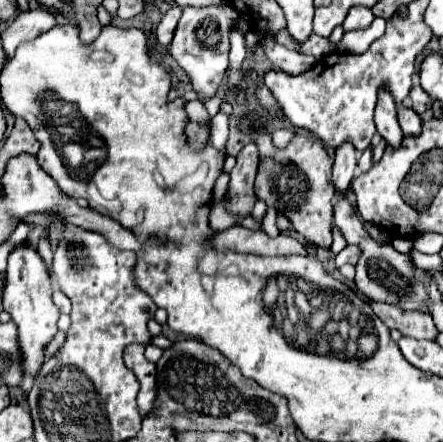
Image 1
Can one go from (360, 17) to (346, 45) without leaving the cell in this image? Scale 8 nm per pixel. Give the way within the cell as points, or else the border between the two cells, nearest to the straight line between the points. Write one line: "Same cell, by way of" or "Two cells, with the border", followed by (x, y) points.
Two cells, with the border (345, 33), (351, 31), (365, 30), (366, 28), (369, 28), (372, 25), (372, 22), (374, 21), (375, 17)

